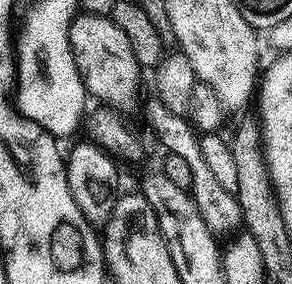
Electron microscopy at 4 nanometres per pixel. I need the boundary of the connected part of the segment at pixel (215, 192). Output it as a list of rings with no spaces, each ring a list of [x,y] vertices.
[[[161,103],[154,105],[153,109],[148,113],[148,121],[152,124],[152,129],[156,132],[157,139],[165,145],[165,150],[168,153],[182,155],[182,159],[186,159],[186,167],[190,167],[190,175],[192,176],[190,192],[194,203],[198,207],[198,215],[202,215],[206,227],[213,235],[219,235],[219,233],[235,234],[242,225],[240,203],[236,200],[235,192],[222,187],[222,183],[218,183],[218,179],[214,179],[214,175],[210,175],[206,163],[202,159],[202,151],[193,126],[188,121],[187,123],[184,122],[182,119],[184,117],[179,112],[172,112]]]

